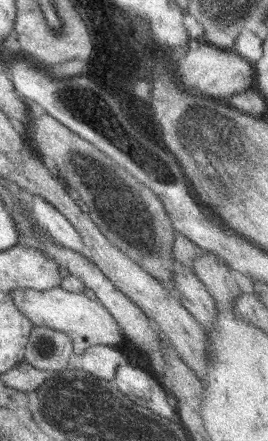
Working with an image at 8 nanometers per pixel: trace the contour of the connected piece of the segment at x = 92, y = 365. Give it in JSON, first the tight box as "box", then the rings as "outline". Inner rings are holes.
{"box":[81,345,129,382],"outline":[[[92,345],[81,354],[82,370],[107,382],[113,382],[116,368],[129,364],[128,356],[110,345]]]}

